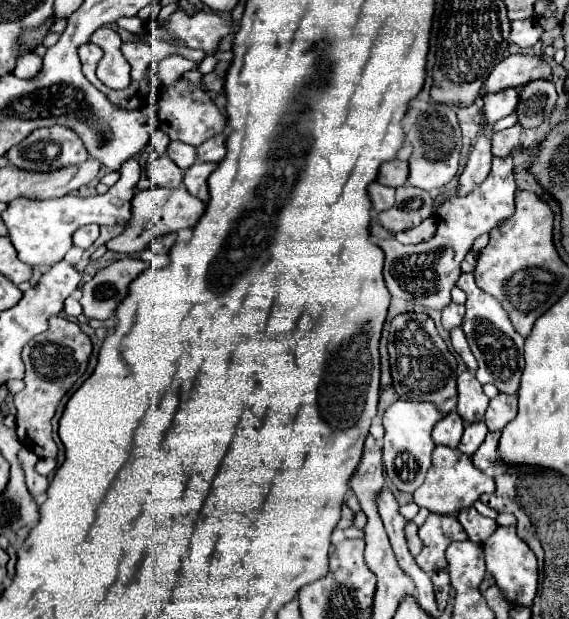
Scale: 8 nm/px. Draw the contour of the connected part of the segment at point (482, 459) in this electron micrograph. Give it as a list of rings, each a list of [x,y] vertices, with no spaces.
[[[495,431],[495,433],[489,433],[487,439],[481,443],[479,451],[473,455],[473,465],[481,471],[489,469],[495,461],[497,461],[497,443],[499,443],[499,437],[501,433]]]

